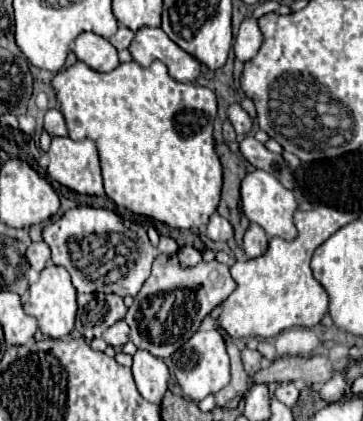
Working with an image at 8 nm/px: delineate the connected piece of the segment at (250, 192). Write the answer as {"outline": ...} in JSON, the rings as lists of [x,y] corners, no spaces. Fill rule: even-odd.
{"outline":[[[261,169],[247,173],[247,177],[241,181],[241,203],[247,219],[261,225],[267,237],[281,237],[285,241],[293,241],[297,237],[297,229],[293,225],[293,213],[297,211],[295,195],[285,189],[271,173],[265,173]]]}

